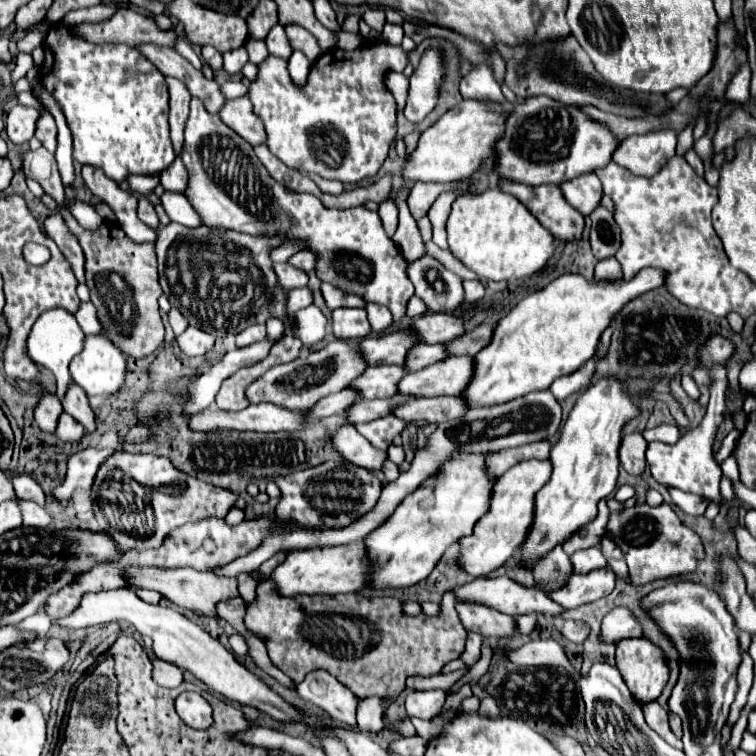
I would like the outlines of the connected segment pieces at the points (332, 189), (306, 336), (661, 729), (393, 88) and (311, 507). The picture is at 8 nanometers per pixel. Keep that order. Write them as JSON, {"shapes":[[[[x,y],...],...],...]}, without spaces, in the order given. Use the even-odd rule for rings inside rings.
{"shapes":[[[[311,175],[311,179],[313,179],[313,181],[319,185],[319,189],[323,189],[325,193],[331,193],[331,195],[343,193],[343,183],[339,183],[339,181],[325,181],[325,179],[317,177],[317,175]]],[[[309,305],[295,313],[295,337],[307,347],[323,341],[327,335],[327,317],[321,313],[319,307]]],[[[651,701],[643,707],[643,713],[645,713],[645,721],[647,725],[663,739],[667,741],[671,747],[677,747],[681,749],[681,739],[677,739],[673,735],[673,731],[669,729],[669,721],[667,721],[667,709],[663,709],[657,701]]],[[[387,73],[385,75],[385,85],[389,87],[389,91],[393,93],[399,111],[405,107],[405,99],[407,99],[407,85],[409,85],[409,77],[405,73]]],[[[325,461],[325,463],[315,465],[311,469],[297,471],[287,477],[271,477],[267,481],[275,481],[281,489],[281,501],[275,509],[275,517],[295,519],[307,527],[325,527],[327,521],[329,521],[329,527],[351,525],[355,519],[363,517],[365,513],[369,513],[375,507],[375,501],[379,499],[379,493],[381,493],[381,481],[377,479],[377,475],[371,469],[363,469],[363,467],[359,467],[355,463],[347,463],[347,461],[341,461],[341,463]]]]}

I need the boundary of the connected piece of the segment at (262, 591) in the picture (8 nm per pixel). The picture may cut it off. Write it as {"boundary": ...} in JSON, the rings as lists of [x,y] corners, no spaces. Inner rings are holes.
{"boundary":[[[265,581],[257,587],[257,601],[247,605],[245,625],[265,637],[271,663],[295,683],[315,669],[327,669],[355,697],[377,695],[385,701],[385,707],[399,697],[407,677],[437,675],[445,663],[463,653],[467,641],[451,593],[443,595],[437,615],[405,617],[401,615],[401,601],[395,597],[363,597],[357,593],[281,597],[275,593],[275,585]]]}

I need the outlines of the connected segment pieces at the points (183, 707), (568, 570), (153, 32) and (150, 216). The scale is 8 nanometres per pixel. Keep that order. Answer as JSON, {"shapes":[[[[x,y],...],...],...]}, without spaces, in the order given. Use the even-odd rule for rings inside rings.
{"shapes":[[[[181,693],[175,701],[175,711],[193,729],[211,727],[211,707],[199,693]]],[[[555,547],[547,557],[539,559],[533,565],[535,587],[547,593],[565,587],[571,575],[573,575],[573,565],[561,547]]],[[[133,7],[117,11],[109,21],[103,23],[81,23],[75,27],[75,33],[85,41],[93,41],[93,43],[113,41],[131,47],[143,43],[155,43],[171,49],[175,49],[175,41],[179,37],[175,29],[169,31],[159,29],[153,19],[139,15]]],[[[141,197],[141,199],[139,199],[137,215],[139,215],[139,219],[141,219],[145,225],[149,225],[151,229],[159,229],[159,227],[161,227],[159,217],[157,217],[157,213],[155,213],[155,209],[153,209],[153,205],[151,205],[151,201],[149,201],[147,197]]]]}

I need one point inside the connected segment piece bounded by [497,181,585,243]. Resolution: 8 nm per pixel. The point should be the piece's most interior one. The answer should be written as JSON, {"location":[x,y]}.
{"location":[546,202]}

